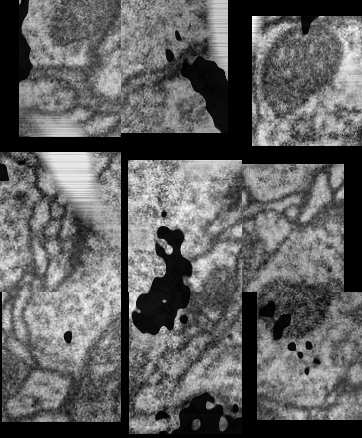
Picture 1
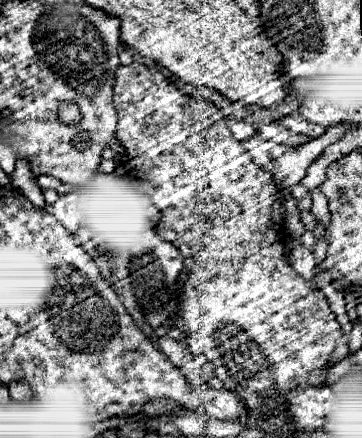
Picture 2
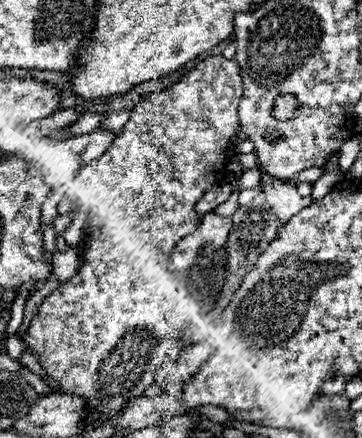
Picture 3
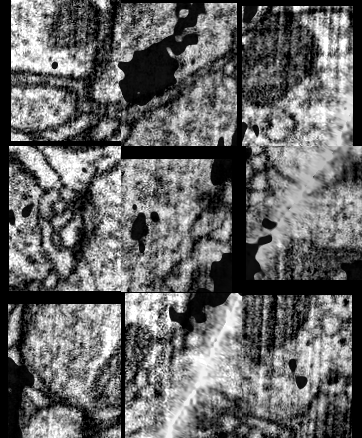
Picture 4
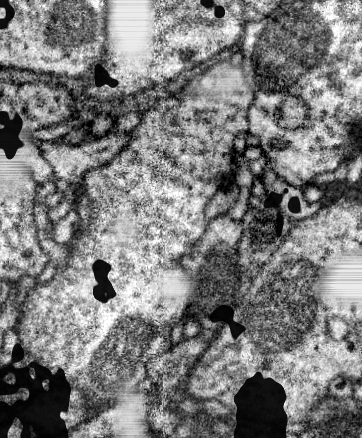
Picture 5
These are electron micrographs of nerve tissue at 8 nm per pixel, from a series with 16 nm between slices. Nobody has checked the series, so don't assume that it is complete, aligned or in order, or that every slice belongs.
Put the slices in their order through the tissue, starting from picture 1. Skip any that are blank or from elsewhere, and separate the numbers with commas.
1, 2, 3, 4, 5

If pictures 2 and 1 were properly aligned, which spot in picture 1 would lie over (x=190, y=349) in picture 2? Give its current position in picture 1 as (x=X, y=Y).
(x=179, y=344)

